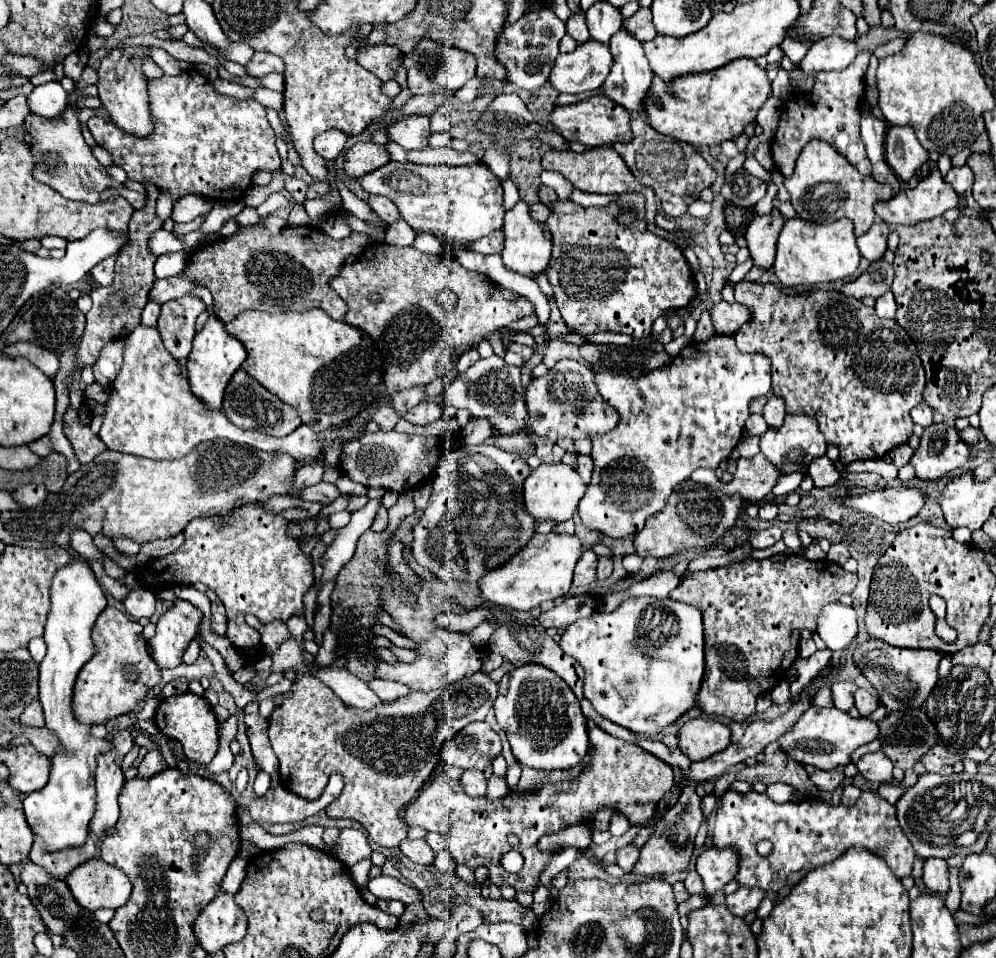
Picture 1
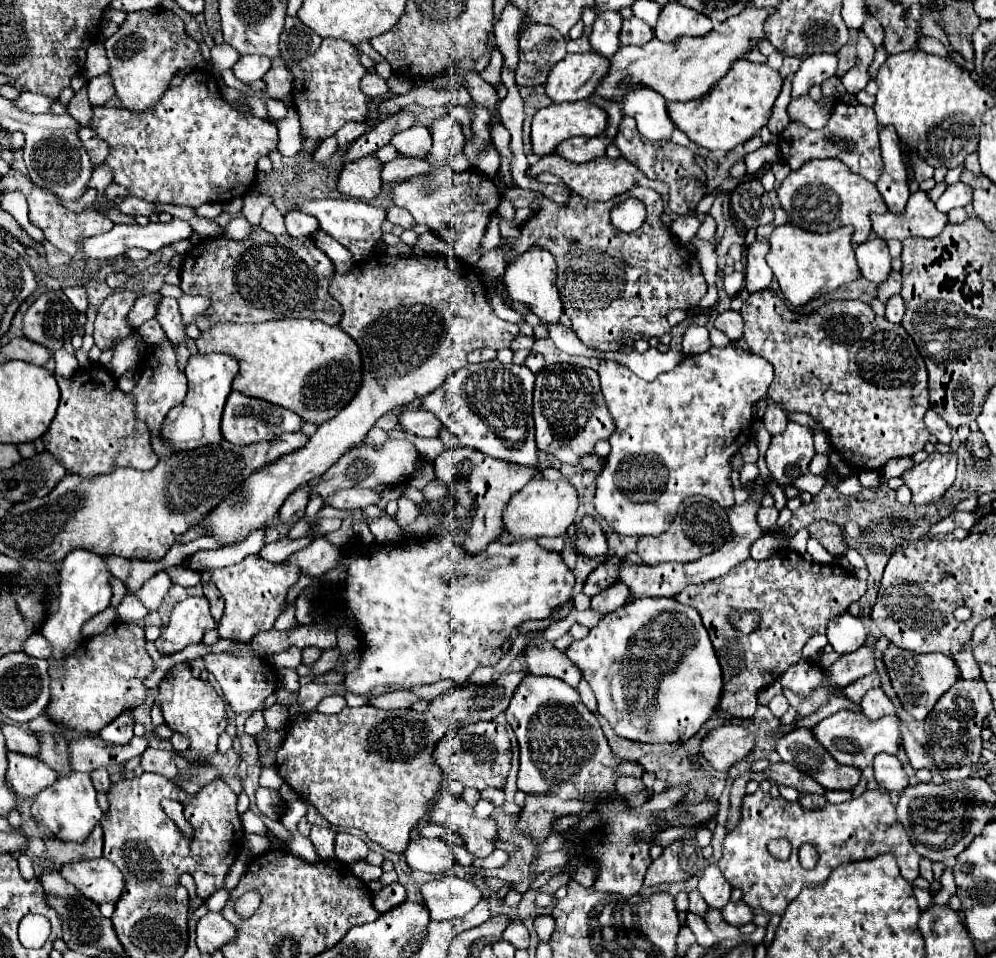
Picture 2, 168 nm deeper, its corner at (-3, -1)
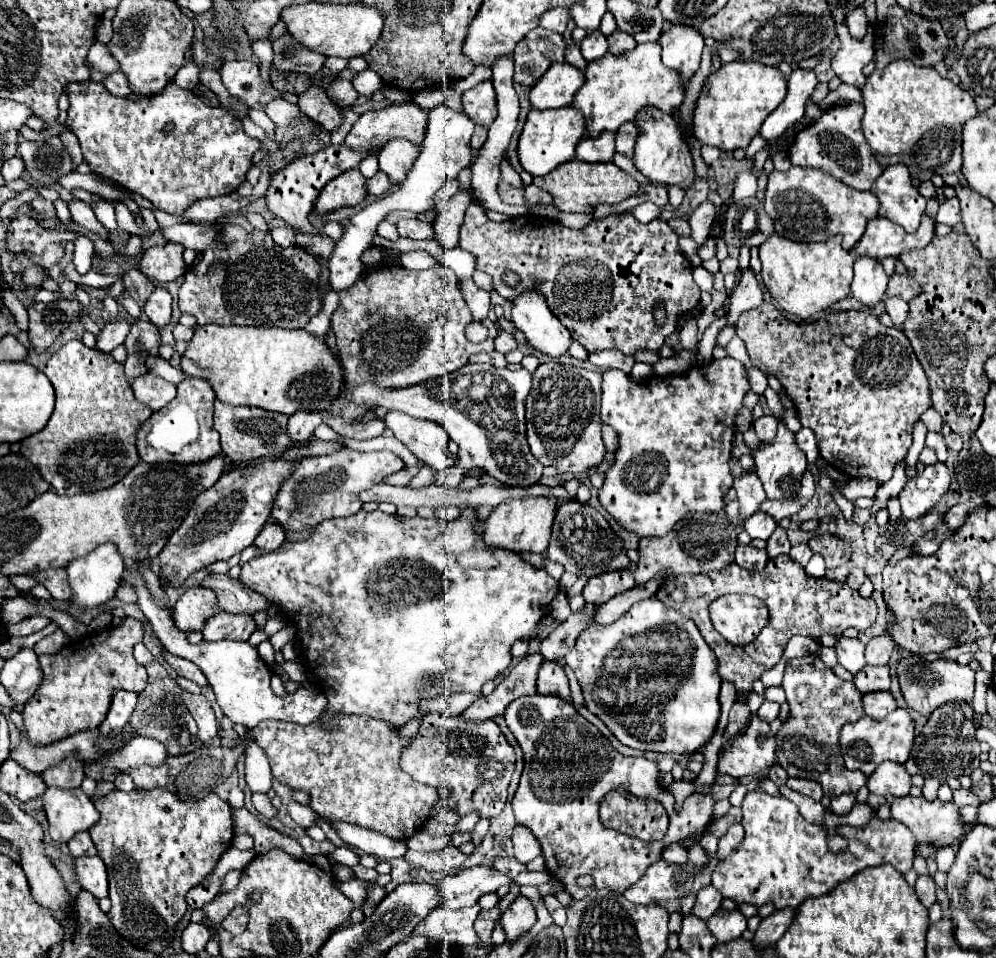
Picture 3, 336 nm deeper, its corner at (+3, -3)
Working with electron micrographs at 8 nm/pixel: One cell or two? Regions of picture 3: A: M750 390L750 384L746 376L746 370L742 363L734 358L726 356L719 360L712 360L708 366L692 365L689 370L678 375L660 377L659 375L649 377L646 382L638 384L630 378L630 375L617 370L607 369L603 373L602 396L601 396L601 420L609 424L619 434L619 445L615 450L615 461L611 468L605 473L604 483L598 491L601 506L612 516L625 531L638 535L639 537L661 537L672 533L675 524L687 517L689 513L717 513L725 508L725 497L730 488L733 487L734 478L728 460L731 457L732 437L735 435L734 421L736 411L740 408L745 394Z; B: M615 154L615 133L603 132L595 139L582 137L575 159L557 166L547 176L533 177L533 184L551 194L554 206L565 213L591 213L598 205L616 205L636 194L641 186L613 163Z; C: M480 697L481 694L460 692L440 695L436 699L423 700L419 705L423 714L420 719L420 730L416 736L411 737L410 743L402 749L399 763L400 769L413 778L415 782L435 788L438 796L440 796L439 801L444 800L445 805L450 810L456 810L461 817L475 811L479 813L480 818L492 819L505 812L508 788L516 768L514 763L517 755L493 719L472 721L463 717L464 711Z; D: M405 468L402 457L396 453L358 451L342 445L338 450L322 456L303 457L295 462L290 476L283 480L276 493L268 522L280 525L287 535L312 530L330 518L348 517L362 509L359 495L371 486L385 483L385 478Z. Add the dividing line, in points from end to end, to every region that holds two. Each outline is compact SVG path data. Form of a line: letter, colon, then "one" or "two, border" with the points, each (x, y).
A: one
B: two, border (575, 159), (589, 162), (612, 162)
C: two, border (423, 715), (429, 711), (437, 711), (449, 716), (462, 715)
D: one

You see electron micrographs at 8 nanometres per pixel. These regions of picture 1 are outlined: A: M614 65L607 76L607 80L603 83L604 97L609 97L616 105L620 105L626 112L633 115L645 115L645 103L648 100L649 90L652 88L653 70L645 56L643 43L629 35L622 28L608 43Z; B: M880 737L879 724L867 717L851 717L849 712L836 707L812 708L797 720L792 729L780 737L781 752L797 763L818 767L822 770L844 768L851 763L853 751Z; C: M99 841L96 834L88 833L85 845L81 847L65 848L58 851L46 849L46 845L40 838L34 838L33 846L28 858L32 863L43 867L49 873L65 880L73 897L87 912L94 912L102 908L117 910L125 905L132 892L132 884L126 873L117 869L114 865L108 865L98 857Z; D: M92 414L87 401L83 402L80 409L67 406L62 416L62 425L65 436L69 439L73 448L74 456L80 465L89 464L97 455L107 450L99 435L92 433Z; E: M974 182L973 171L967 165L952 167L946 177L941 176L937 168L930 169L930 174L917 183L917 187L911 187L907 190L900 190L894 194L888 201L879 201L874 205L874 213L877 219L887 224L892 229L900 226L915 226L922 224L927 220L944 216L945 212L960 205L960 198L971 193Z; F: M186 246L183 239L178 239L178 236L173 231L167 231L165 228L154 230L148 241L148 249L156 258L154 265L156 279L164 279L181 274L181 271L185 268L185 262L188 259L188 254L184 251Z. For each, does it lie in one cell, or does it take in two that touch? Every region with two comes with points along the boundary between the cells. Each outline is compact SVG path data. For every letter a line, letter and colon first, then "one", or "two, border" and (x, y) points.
A: one
B: one
C: two, border (97, 856), (78, 864), (63, 879)
D: one
E: two, border (945, 178), (944, 180), (959, 198)
F: two, border (183, 250), (163, 253), (156, 258)

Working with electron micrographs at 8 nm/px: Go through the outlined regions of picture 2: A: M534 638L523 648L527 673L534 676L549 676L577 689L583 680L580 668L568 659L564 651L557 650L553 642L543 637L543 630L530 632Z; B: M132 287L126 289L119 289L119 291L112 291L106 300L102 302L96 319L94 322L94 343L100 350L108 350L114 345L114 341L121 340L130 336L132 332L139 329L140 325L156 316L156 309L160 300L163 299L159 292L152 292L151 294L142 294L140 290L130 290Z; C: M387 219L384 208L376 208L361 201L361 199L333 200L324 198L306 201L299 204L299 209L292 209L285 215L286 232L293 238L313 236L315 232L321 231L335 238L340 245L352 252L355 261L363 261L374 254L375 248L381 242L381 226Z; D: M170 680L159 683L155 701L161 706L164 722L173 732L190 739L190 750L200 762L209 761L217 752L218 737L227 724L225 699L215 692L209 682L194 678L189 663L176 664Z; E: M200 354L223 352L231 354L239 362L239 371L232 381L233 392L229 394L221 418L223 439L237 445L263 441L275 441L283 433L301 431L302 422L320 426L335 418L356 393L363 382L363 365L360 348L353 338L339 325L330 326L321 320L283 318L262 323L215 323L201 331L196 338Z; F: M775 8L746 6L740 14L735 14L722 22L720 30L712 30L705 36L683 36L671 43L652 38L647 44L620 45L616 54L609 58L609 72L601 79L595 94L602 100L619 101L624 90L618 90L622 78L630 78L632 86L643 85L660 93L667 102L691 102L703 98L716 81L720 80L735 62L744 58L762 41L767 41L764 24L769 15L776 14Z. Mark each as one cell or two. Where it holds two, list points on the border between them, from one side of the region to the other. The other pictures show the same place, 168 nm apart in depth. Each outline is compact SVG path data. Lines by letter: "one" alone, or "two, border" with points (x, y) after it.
A: one
B: two, border (140, 292), (127, 313), (127, 320), (135, 329)
C: two, border (298, 209), (312, 215), (318, 223), (319, 230)
D: one
E: two, border (233, 390), (278, 403), (293, 411), (302, 421)
F: one

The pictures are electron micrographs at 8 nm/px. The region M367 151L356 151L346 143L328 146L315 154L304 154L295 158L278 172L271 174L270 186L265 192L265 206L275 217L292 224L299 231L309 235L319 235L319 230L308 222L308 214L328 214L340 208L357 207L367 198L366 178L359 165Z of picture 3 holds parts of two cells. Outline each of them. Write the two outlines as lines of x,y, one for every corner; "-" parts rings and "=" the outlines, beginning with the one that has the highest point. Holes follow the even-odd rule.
346,143
339,146
328,146
315,154
304,154
295,158
288,165
284,166
278,172
271,174
270,186
265,192
265,206
275,217
292,224
299,231
306,232
309,235
319,235
319,230
308,222
308,214
314,208
314,203
320,191
333,178
337,178
343,172
359,168
360,162
369,156
367,151
356,151
=
359,168
343,172
324,185
311,211
325,215
340,208
356,208
367,198
366,180

